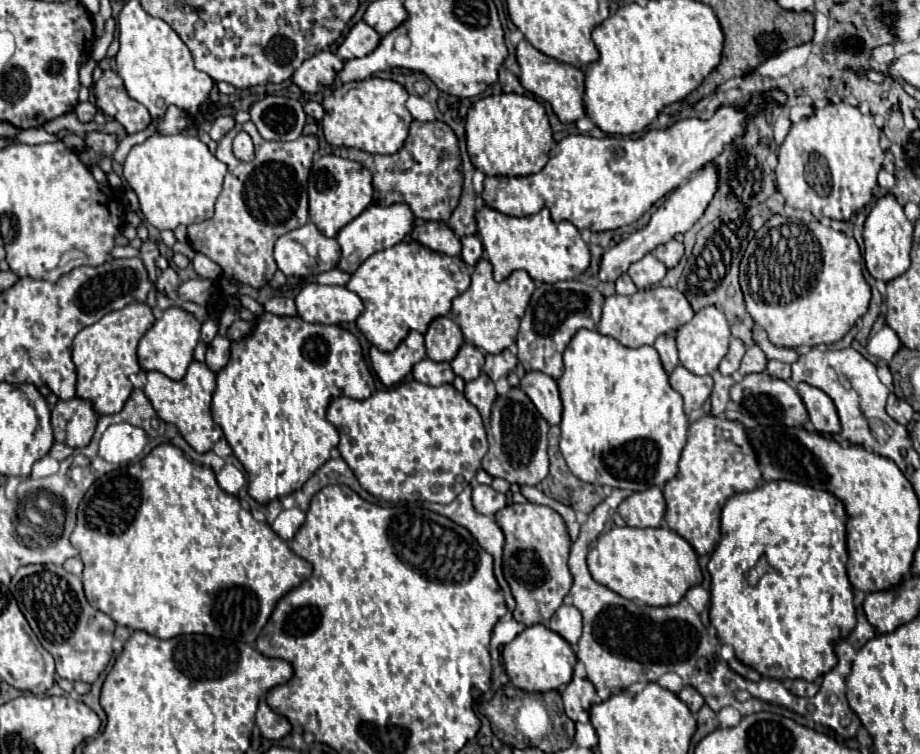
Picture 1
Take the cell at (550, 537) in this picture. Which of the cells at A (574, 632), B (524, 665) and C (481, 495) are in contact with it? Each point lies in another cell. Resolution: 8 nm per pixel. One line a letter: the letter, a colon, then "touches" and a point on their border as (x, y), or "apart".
A: touches (554, 612)
B: touches (536, 624)
C: touches (501, 508)

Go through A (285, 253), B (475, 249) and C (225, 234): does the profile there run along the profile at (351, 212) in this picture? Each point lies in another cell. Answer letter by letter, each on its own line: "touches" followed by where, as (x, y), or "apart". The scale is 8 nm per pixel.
A: touches (319, 230)
B: apart
C: touches (306, 187)

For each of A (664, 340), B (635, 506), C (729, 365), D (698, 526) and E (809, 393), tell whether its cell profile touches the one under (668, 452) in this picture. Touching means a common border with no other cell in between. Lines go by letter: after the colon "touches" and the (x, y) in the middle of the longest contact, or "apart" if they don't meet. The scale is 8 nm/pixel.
A: touches (660, 359)
B: touches (647, 488)
C: apart
D: touches (679, 458)
E: apart

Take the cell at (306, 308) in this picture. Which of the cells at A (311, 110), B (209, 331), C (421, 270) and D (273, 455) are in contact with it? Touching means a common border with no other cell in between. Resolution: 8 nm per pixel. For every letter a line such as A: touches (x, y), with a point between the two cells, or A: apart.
A: apart
B: apart
C: touches (359, 298)
D: touches (318, 322)

